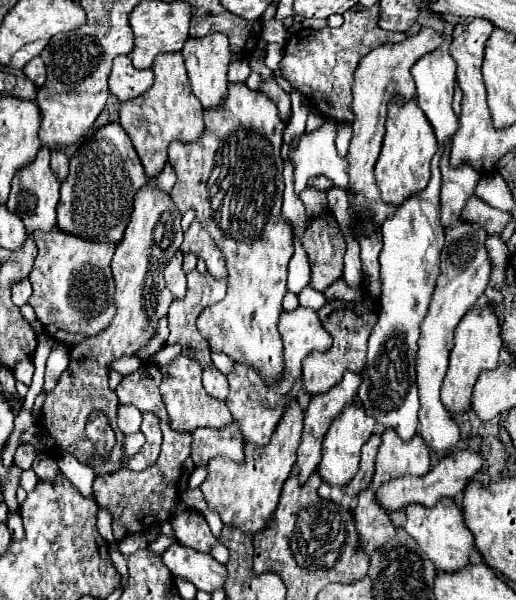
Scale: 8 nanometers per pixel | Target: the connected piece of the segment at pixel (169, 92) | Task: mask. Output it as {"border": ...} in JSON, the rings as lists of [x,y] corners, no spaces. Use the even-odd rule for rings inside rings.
{"border":[[[161,53],[151,69],[155,73],[153,87],[147,89],[143,95],[121,103],[119,123],[131,137],[133,147],[145,167],[145,173],[149,177],[157,177],[167,165],[167,147],[171,141],[195,141],[199,139],[199,135],[203,135],[205,109],[199,99],[195,99],[189,87],[181,53]]]}

